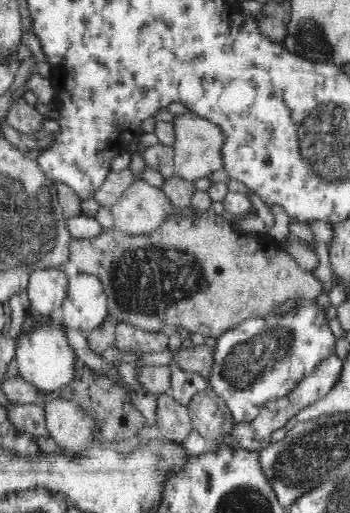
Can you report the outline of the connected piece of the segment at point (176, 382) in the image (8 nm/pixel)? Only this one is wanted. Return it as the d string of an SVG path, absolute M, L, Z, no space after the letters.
M170 366L171 386L169 393L181 406L188 407L194 394L204 391L208 387L207 379L200 374L190 373L177 366Z

